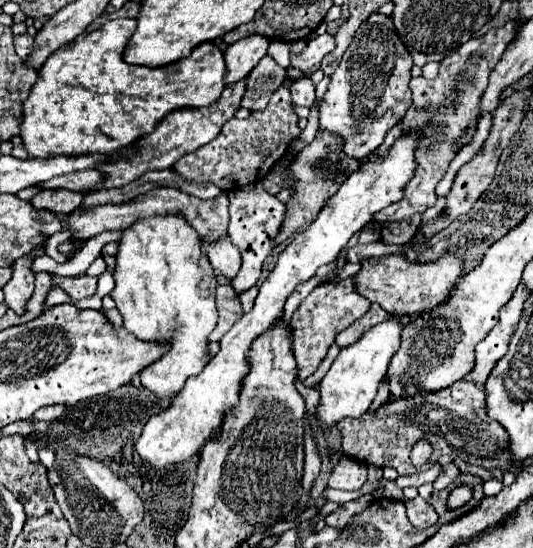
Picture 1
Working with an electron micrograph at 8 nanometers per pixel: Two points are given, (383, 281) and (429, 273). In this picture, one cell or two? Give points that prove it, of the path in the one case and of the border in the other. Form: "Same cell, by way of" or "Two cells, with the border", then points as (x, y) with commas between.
Same cell, by way of (406, 282)

